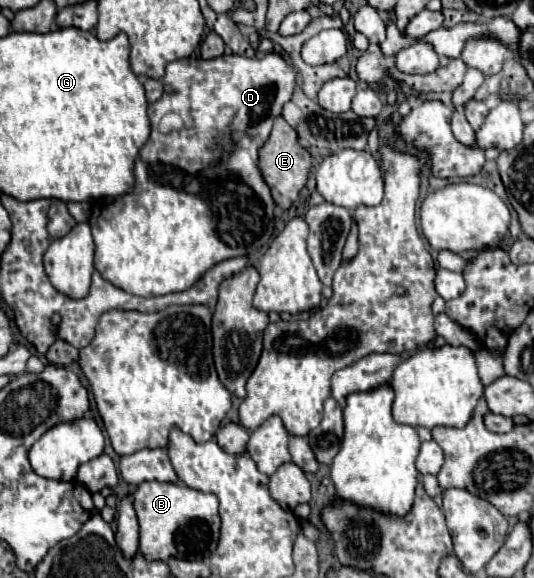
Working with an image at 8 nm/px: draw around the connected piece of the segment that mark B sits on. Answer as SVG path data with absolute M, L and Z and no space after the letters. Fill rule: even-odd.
M145 481L141 485L137 485L137 489L133 491L133 505L135 505L135 511L137 511L137 519L139 519L139 551L141 555L147 559L147 561L169 561L171 557L175 559L191 559L191 561L201 561L201 559L207 559L215 547L217 547L217 541L219 541L219 513L217 513L217 497L211 495L211 493L201 493L201 491L195 491L191 487L187 487L185 483L161 483L161 481Z

